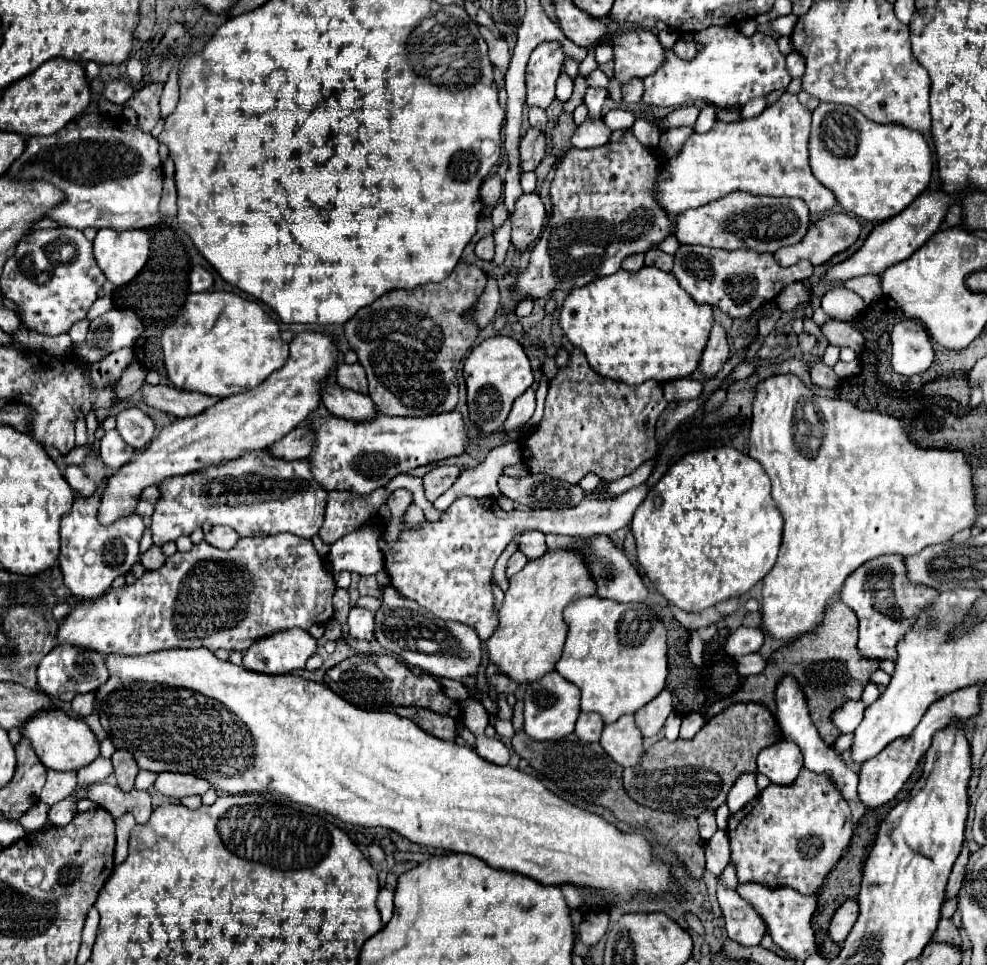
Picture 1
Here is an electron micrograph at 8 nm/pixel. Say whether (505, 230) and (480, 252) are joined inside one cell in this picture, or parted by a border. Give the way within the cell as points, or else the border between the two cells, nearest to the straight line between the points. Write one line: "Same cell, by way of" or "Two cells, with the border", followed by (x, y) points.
Two cells, with the border (492, 235), (495, 243), (495, 253), (492, 261)

